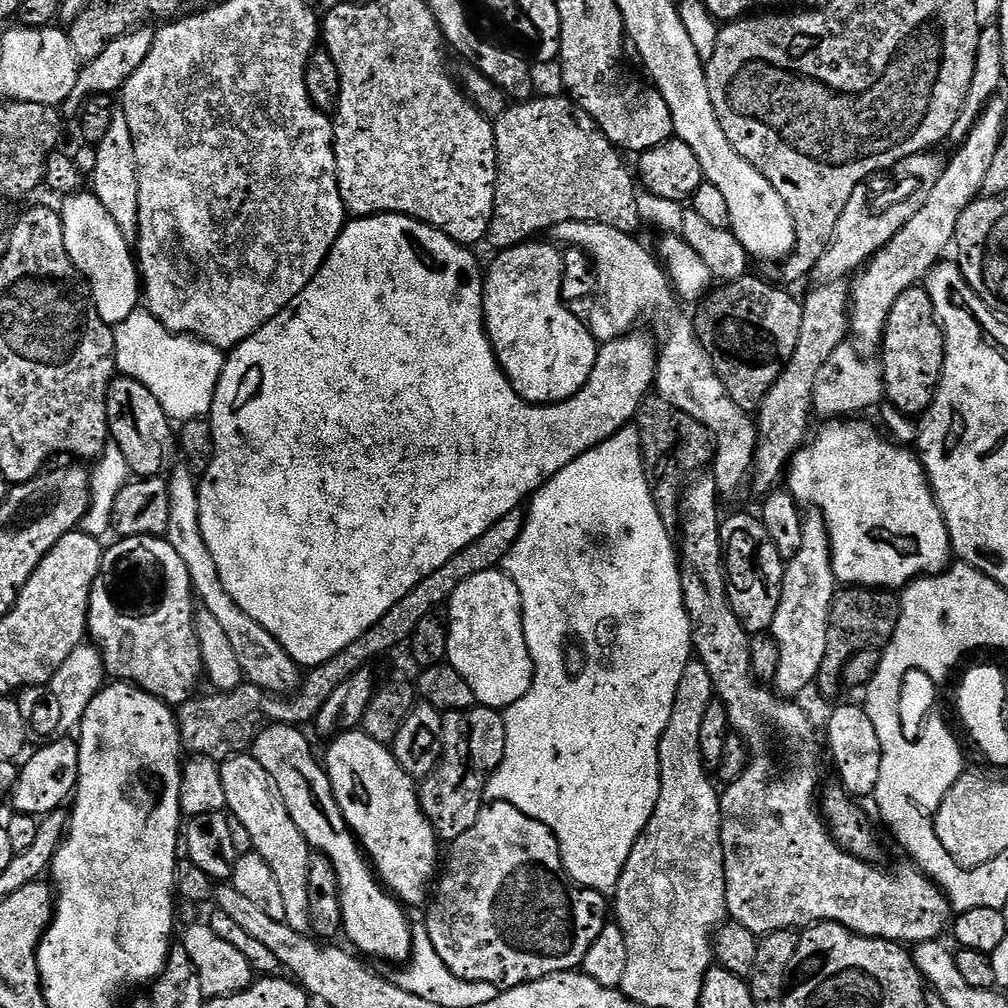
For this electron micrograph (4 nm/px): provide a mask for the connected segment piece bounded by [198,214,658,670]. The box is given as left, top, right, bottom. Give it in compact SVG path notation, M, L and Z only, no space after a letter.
M385 214L382 216L361 216L352 218L345 223L344 229L340 232L336 244L330 251L322 265L312 277L310 283L306 285L300 293L292 299L288 307L278 313L273 320L262 325L255 334L246 338L237 348L231 349L224 365L224 373L220 375L220 381L214 394L214 402L210 413L210 423L212 425L212 459L209 460L207 468L203 469L198 480L200 490L200 501L198 502L198 514L200 515L200 533L212 558L214 566L220 575L222 586L230 594L230 598L254 622L258 622L264 627L283 648L292 655L295 664L311 670L324 664L327 660L334 659L340 652L350 647L352 643L367 634L391 608L400 600L410 595L418 585L423 582L425 576L432 572L446 567L447 563L455 558L464 548L470 547L476 540L481 539L504 516L511 511L519 509L537 490L544 485L547 480L556 477L563 468L570 466L574 458L578 458L583 452L588 452L599 444L601 440L608 440L615 432L629 427L633 423L634 417L639 413L650 389L653 387L656 370L658 367L658 348L644 336L637 334L625 334L616 340L609 340L599 345L594 370L590 374L588 384L578 390L576 396L571 396L569 400L564 400L560 404L527 404L523 398L512 388L507 374L500 366L500 360L496 357L496 352L492 344L488 341L488 330L484 326L484 278L482 264L476 261L475 251L469 250L465 245L457 244L446 234L442 234L437 228L423 224L421 220L415 220L413 216L394 216Z

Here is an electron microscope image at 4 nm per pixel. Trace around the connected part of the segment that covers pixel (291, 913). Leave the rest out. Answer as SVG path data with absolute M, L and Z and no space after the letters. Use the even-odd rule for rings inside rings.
M253 755L230 756L223 761L220 773L229 813L234 814L237 825L249 834L253 851L259 853L260 857L272 867L276 884L282 891L282 902L286 905L286 923L296 932L307 933L308 927L311 929L314 924L310 915L312 898L309 892L311 848L302 838L278 792L271 786L266 770Z

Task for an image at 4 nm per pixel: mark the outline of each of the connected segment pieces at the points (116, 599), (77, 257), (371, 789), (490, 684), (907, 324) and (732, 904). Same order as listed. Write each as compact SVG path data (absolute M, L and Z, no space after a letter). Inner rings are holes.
M126 536L115 541L117 544L107 545L104 557L100 563L100 573L96 575L96 581L92 587L92 597L88 603L88 632L94 639L95 647L99 649L103 657L107 675L120 682L131 682L142 690L146 690L150 695L157 696L169 706L183 706L197 695L196 683L202 680L202 665L200 662L200 643L196 637L196 625L188 628L188 603L194 600L194 589L192 579L188 573L186 562L182 562L182 554L170 546L166 538L159 536ZM119 580L132 580L132 604L124 597L124 592L120 589Z
M81 190L67 197L63 204L64 209L60 208L58 213L63 221L63 239L70 242L67 252L71 264L90 285L91 297L96 301L102 322L113 326L121 324L142 304L140 270L129 237L91 191Z
M362 730L339 733L339 735L337 735L329 744L332 745L330 745L328 748L328 764L326 762L326 775L329 778L329 782L332 783L333 796L337 800L338 806L342 810L344 821L348 824L348 829L352 831L352 835L356 837L360 847L363 848L365 856L370 858L370 863L380 883L383 884L384 887L387 888L388 891L400 901L401 905L409 906L408 904L420 903L423 905L425 901L429 899L430 889L433 887L434 881L437 879L438 864L436 868L436 859L438 859L439 856L441 859L442 848L440 852L439 846L441 847L441 845L438 843L436 830L432 827L431 821L428 820L428 815L426 815L423 809L420 808L422 796L421 793L416 793L415 786L417 787L417 785L414 783L413 778L404 772L401 761L397 759L396 756L395 758L392 757L391 754L388 753L389 749L385 747L385 745L379 744L377 740L370 738Z
M503 570L467 577L446 603L447 663L474 690L476 704L503 710L532 688L532 655L524 637L524 607L518 586Z
M915 286L907 289L901 297L894 302L890 310L888 323L882 333L884 340L884 364L882 363L882 379L887 403L892 403L900 412L908 416L919 417L928 411L932 404L932 398L940 383L940 371L944 369L944 333L936 319L936 312L932 309L932 303L927 291L923 287Z
M744 634L732 644L729 640L717 639L710 649L711 655L725 656L729 660L728 669L723 672L712 666L708 670L715 699L728 715L729 729L735 735L737 732L752 740L768 740L773 748L769 756L756 756L753 760L751 757L743 771L733 779L737 780L728 789L723 789L720 798L720 841L724 847L728 916L760 938L771 932L792 932L796 928L807 930L818 924L841 924L858 936L890 940L904 946L939 941L944 927L950 924L950 905L947 896L933 880L912 866L891 876L876 868L880 866L875 863L844 852L829 834L818 811L821 737L820 740L816 737L811 718L796 705L795 699L785 698L771 687L763 688L756 681L752 673L752 644L748 639Z

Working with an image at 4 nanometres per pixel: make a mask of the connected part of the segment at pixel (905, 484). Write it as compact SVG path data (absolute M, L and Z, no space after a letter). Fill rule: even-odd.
M829 419L820 437L813 444L805 443L792 457L786 472L786 488L801 505L821 511L829 529L834 530L835 555L840 557L848 552L848 564L840 559L833 563L833 574L841 585L900 590L923 575L935 576L949 567L954 556L952 538L919 455L913 449L911 452L900 444L891 444L878 429L856 420L859 419Z

